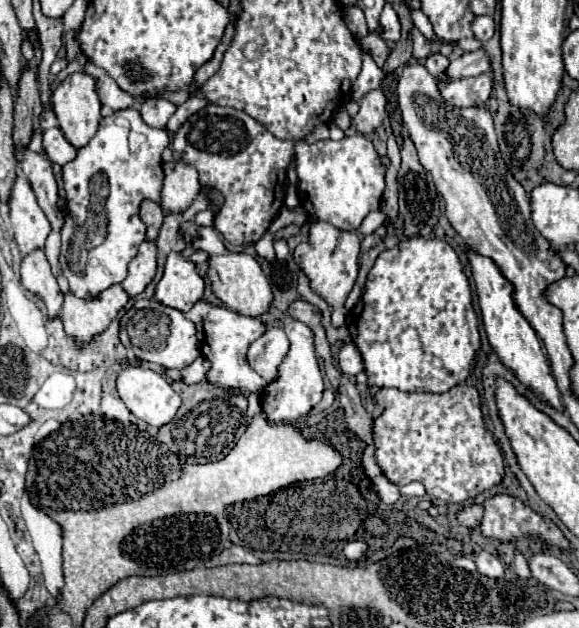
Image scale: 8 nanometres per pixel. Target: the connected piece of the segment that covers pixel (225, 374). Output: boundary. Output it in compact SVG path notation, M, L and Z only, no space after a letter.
M198 301L186 313L186 317L196 325L196 331L204 335L202 355L210 361L210 369L206 373L206 381L210 385L224 389L240 389L248 393L260 393L262 387L266 387L266 381L246 363L248 347L266 331L266 325L258 317L244 317L226 307L214 307L202 301Z

